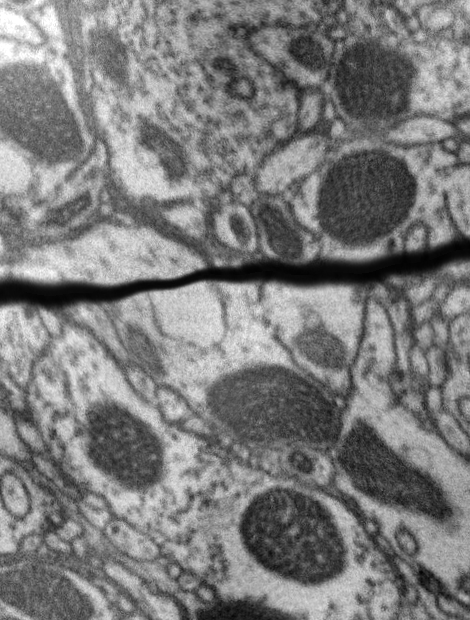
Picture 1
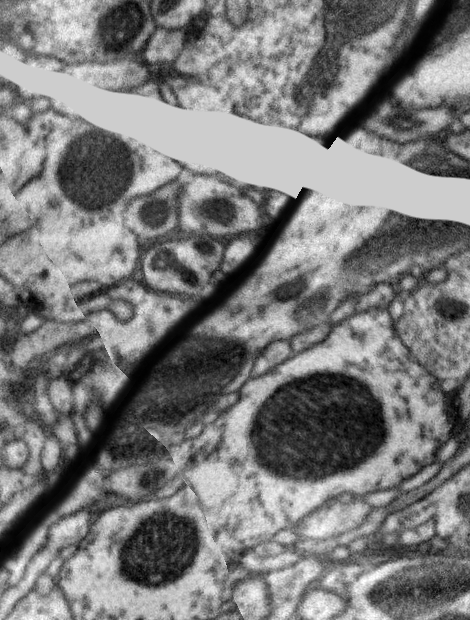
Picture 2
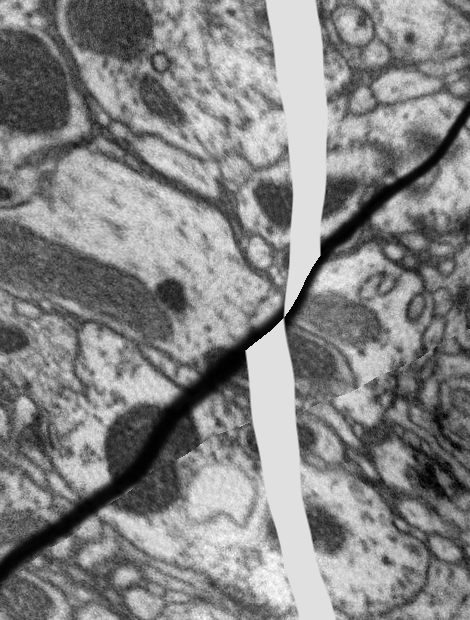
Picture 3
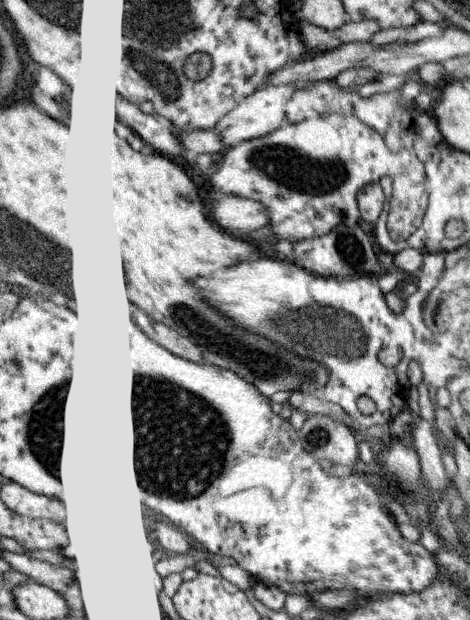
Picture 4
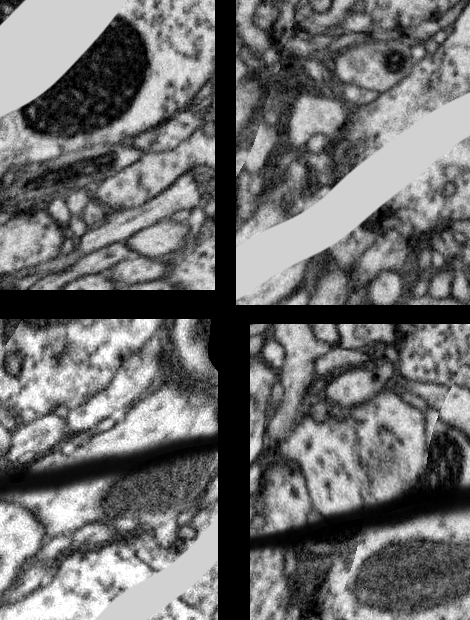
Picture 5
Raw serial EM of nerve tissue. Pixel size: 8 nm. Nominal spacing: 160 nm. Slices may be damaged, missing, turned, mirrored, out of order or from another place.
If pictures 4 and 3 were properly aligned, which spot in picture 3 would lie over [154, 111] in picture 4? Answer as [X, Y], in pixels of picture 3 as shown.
[142, 116]

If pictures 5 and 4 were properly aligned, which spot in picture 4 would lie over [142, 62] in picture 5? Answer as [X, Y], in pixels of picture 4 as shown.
[38, 425]

